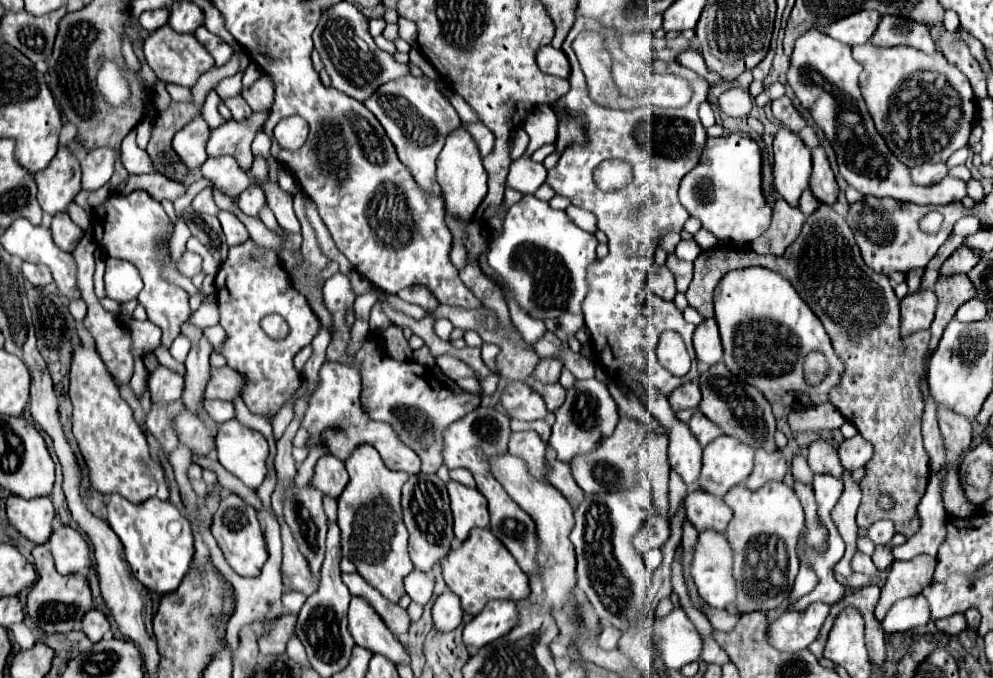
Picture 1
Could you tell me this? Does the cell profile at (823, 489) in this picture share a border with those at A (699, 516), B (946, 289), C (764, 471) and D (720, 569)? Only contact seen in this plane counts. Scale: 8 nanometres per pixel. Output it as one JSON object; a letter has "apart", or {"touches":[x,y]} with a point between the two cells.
{"A":"apart","B":"apart","C":"apart","D":"apart"}

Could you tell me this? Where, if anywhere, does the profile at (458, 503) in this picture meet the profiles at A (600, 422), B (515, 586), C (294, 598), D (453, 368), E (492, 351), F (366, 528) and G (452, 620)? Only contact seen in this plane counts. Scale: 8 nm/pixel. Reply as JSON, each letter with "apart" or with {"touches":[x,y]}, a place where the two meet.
{"A":"apart","B":{"touches":[470,531]},"C":"apart","D":"apart","E":"apart","F":"apart","G":"apart"}

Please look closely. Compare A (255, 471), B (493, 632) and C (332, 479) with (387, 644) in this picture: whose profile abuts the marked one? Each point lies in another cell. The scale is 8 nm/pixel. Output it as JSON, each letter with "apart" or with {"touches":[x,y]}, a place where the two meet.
{"A":"apart","B":"apart","C":"apart"}

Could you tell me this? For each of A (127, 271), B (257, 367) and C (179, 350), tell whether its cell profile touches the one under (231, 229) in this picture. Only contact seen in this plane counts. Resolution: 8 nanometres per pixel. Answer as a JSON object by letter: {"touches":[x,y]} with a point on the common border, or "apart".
{"A":"apart","B":{"touches":[240,243]},"C":"apart"}

